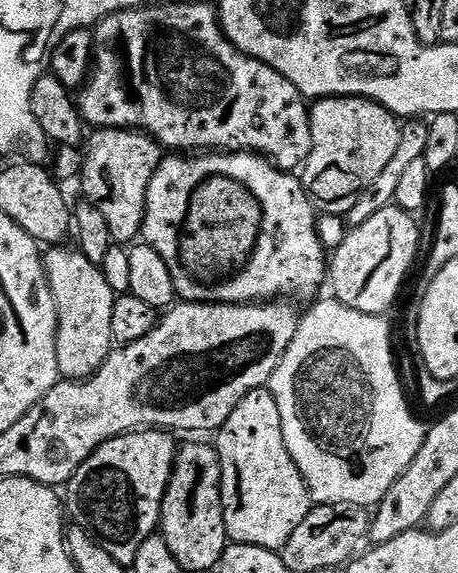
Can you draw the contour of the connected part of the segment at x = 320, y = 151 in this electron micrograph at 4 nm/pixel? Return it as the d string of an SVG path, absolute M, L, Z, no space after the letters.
M320 98L310 107L313 148L301 167L303 191L320 215L345 216L361 192L393 160L400 119L367 98Z

